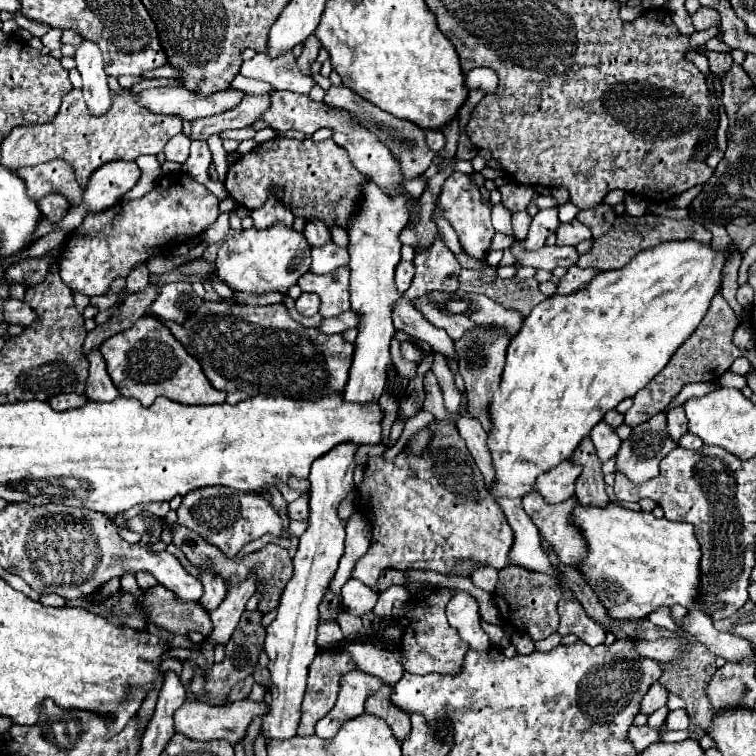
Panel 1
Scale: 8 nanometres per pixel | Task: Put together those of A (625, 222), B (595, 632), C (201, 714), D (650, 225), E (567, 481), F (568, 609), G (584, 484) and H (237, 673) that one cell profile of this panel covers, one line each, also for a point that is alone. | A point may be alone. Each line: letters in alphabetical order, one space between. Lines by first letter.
A D
B F
C
E
G
H

